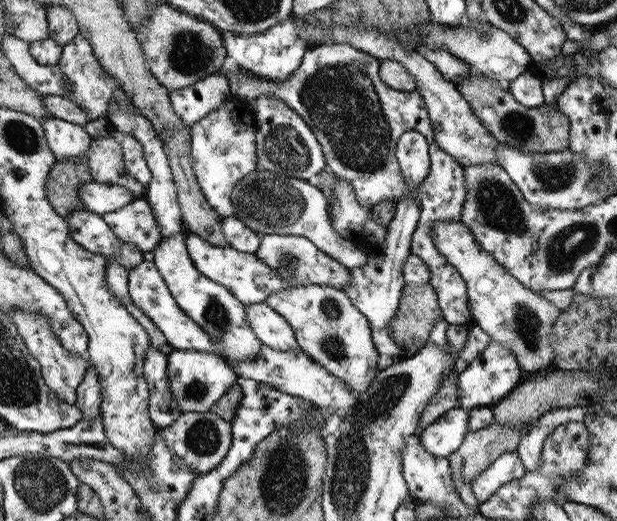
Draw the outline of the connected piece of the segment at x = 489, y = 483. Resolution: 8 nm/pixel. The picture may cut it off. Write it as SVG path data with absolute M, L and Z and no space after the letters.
M518 452L503 453L497 461L486 468L486 471L482 471L482 474L472 481L474 497L478 504L487 502L488 498L504 484L518 480L525 474L526 468L522 465Z

